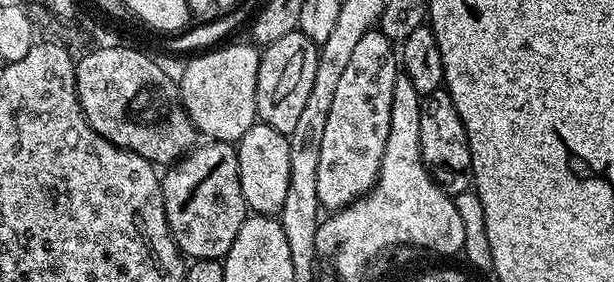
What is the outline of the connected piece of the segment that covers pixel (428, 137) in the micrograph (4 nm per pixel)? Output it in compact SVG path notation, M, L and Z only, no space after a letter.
M444 89L433 91L422 98L419 113L419 145L425 168L429 170L433 181L439 184L450 197L456 197L470 190L473 166L467 133L455 109L455 101L451 101L449 92Z

